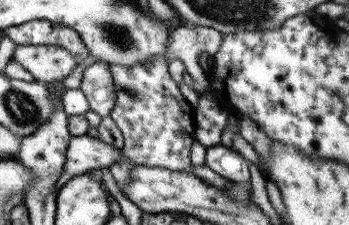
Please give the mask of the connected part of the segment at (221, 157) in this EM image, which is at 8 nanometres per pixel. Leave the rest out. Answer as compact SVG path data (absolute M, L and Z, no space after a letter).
M224 145L207 147L206 166L214 169L228 180L244 183L250 181L250 166L238 151L234 151Z

